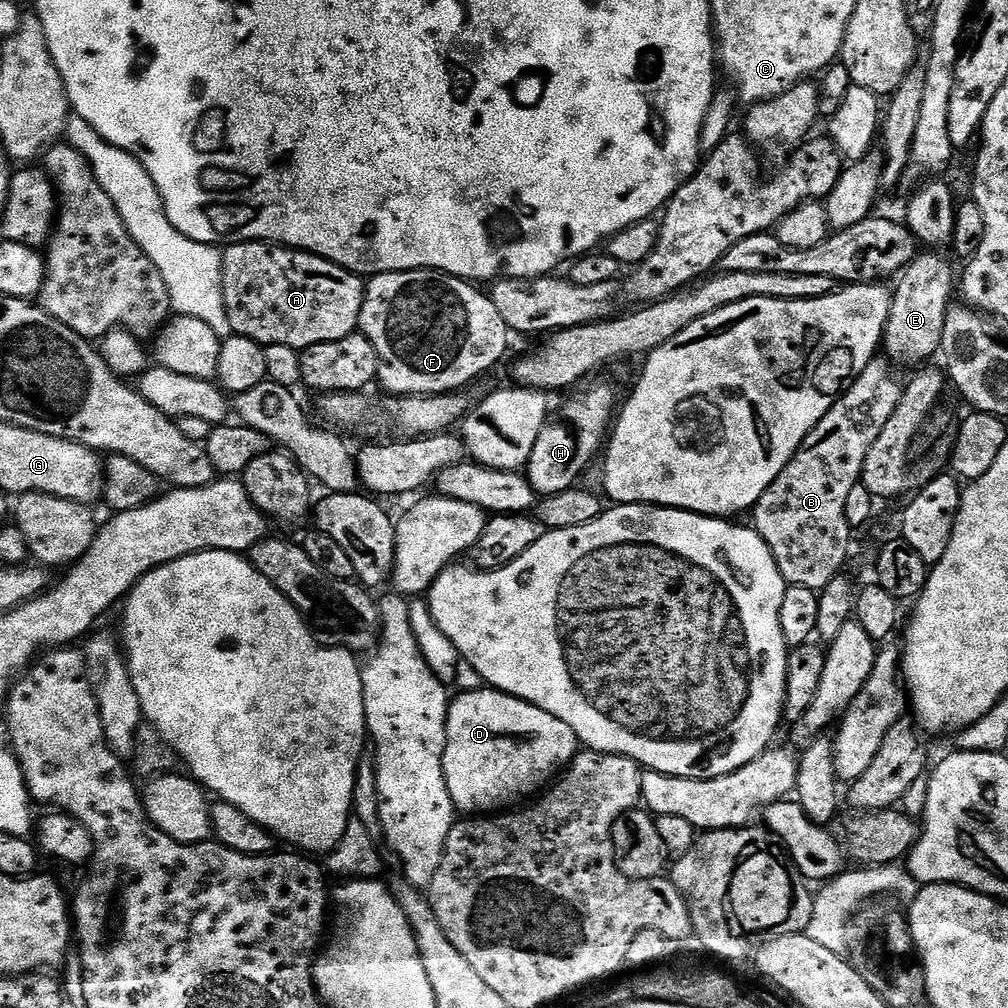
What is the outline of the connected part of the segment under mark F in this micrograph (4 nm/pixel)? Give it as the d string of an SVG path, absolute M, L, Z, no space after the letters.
M383 272L367 281L360 315L359 335L374 346L380 359L378 384L394 396L437 396L467 389L471 380L488 372L508 352L510 329L494 307L491 295L479 292L475 283L444 272Z

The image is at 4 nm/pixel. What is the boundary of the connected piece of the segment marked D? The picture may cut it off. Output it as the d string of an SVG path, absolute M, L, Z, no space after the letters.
M480 686L477 692L464 692L461 696L451 697L446 726L444 773L446 786L450 790L450 798L457 813L496 814L539 793L557 773L567 768L576 757L577 751L576 734L574 730L570 730L570 726L566 726L566 722L562 722L562 718L554 718L554 714L530 702L519 700L517 696L497 692L491 686Z

